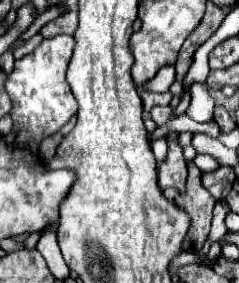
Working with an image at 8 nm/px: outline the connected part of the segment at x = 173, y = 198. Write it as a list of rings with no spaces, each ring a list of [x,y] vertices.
[[[189,164],[187,168],[189,168],[189,178],[187,178],[185,198],[181,194],[177,194],[177,190],[173,190],[173,188],[163,190],[163,196],[169,198],[169,202],[173,202],[177,208],[187,212],[191,218],[187,238],[183,240],[183,250],[199,252],[209,236],[215,198],[201,186],[201,170],[195,168],[193,164]]]

